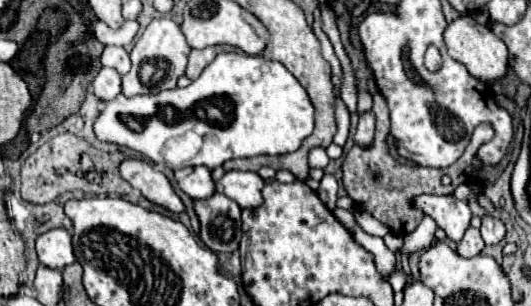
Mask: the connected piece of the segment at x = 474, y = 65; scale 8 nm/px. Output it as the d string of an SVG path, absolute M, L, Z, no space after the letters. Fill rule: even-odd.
M459 16L453 20L445 30L445 44L447 52L453 60L465 64L469 74L483 82L501 80L507 72L507 46L487 28L475 22L473 16Z

